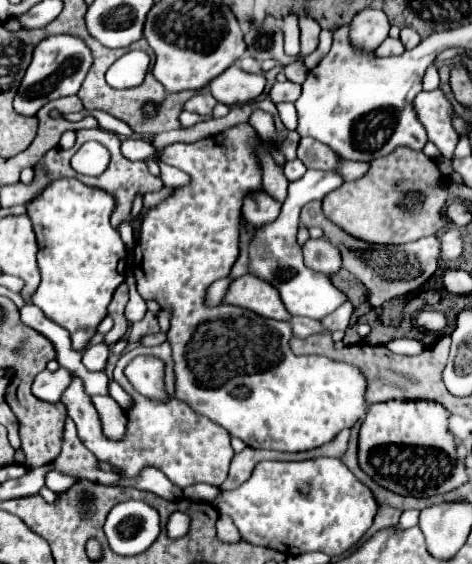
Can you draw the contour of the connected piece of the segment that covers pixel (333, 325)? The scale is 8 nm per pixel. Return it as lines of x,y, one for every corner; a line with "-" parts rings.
347,300
345,304
341,304
341,308
337,308
331,316
325,316
325,320
321,320
323,328
327,328
329,332
345,332
349,326
349,318
353,312
353,304

